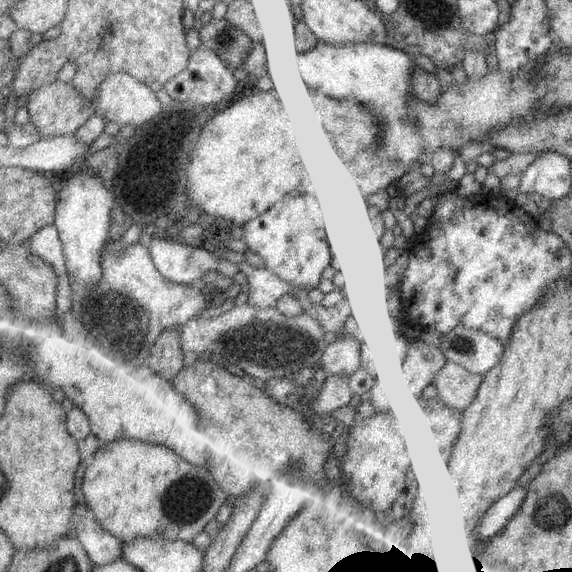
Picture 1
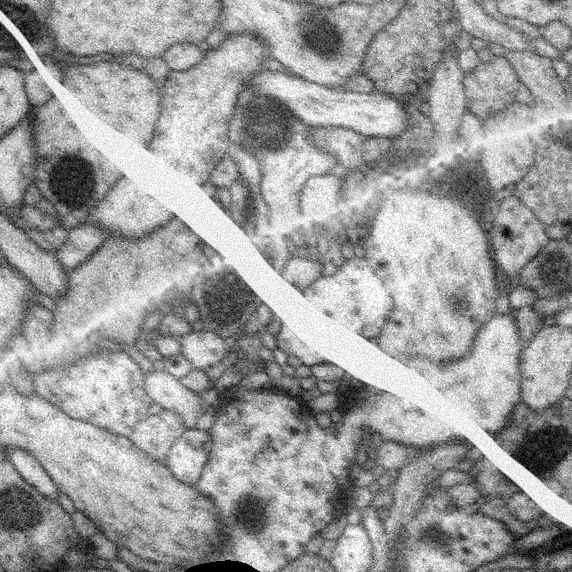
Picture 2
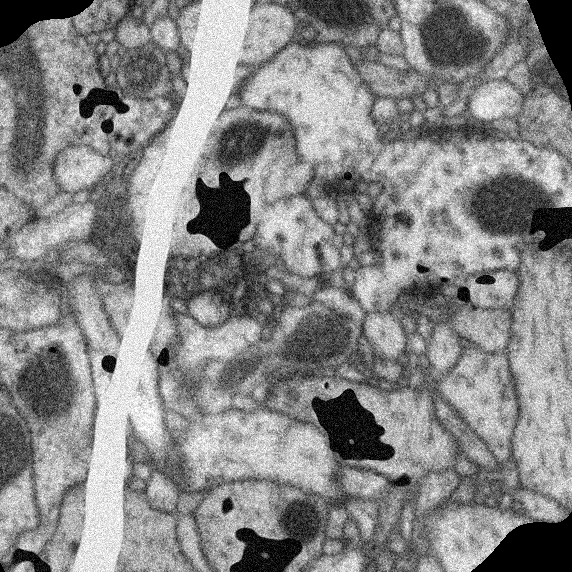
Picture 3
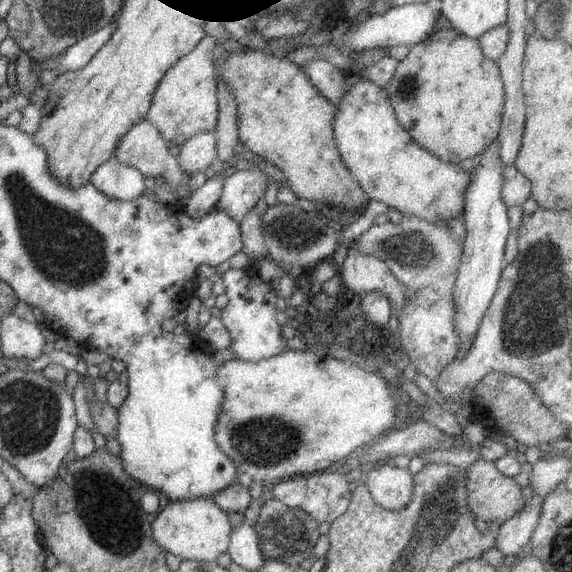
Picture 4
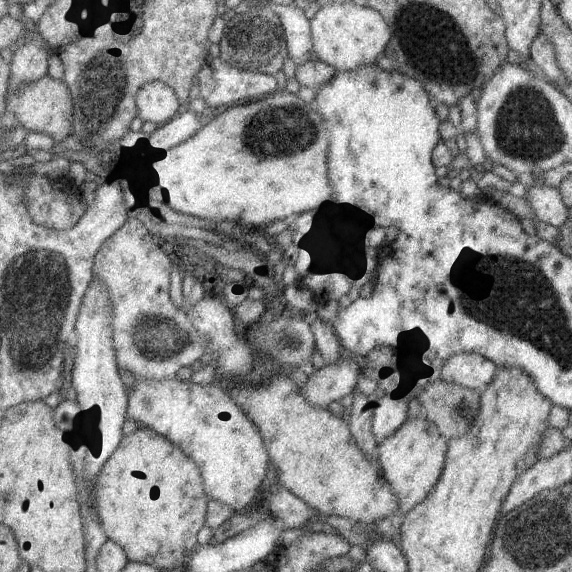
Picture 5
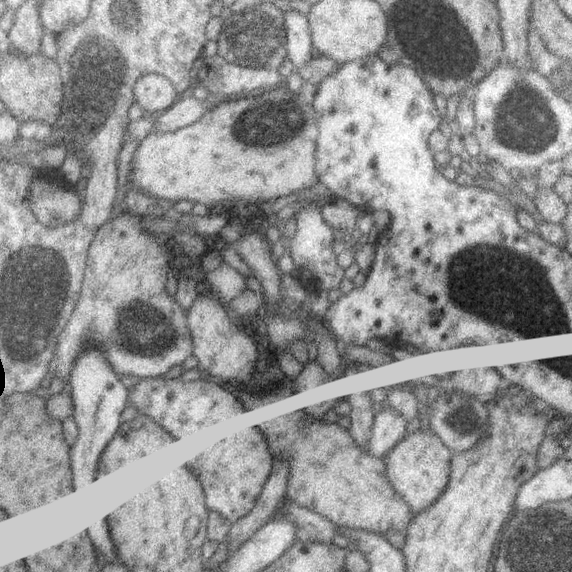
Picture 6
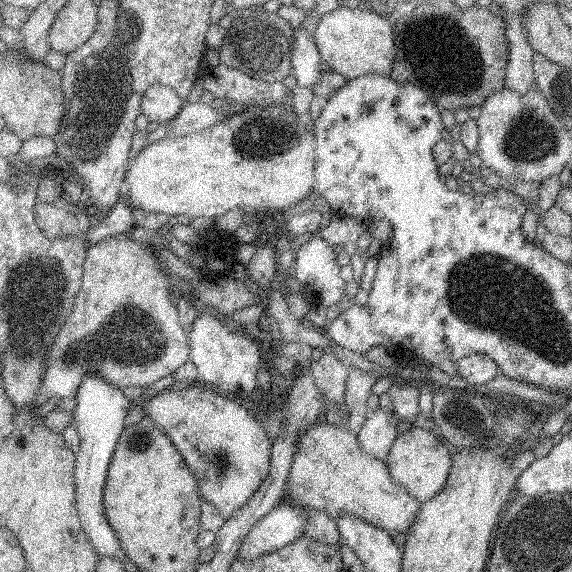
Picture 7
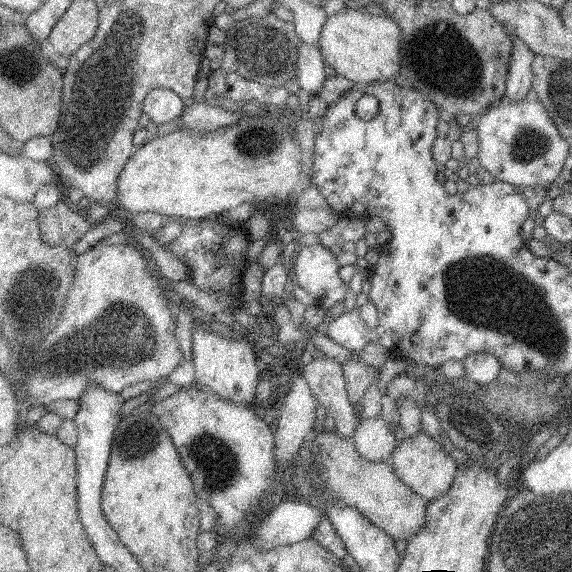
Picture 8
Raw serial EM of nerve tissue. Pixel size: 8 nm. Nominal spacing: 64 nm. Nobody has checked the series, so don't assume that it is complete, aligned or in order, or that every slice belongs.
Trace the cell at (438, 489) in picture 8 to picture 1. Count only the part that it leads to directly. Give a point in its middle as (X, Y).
(385, 459)

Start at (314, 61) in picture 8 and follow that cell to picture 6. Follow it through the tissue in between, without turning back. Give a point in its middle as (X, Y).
(300, 44)

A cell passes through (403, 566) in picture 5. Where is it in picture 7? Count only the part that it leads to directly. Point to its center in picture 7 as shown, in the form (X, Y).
(380, 556)

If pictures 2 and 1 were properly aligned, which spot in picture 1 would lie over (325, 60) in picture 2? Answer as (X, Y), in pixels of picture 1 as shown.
(37, 276)

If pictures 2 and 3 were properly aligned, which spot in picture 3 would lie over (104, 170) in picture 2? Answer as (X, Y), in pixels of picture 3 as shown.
(272, 498)

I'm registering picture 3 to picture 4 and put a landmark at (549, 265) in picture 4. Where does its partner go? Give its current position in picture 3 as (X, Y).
(58, 439)

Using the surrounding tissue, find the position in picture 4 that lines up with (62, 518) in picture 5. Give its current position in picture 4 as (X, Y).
(539, 86)

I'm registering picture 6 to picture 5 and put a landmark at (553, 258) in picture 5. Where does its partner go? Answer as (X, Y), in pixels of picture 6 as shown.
(550, 250)

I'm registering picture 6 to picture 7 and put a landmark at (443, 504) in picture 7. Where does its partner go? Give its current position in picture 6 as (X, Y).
(446, 512)

